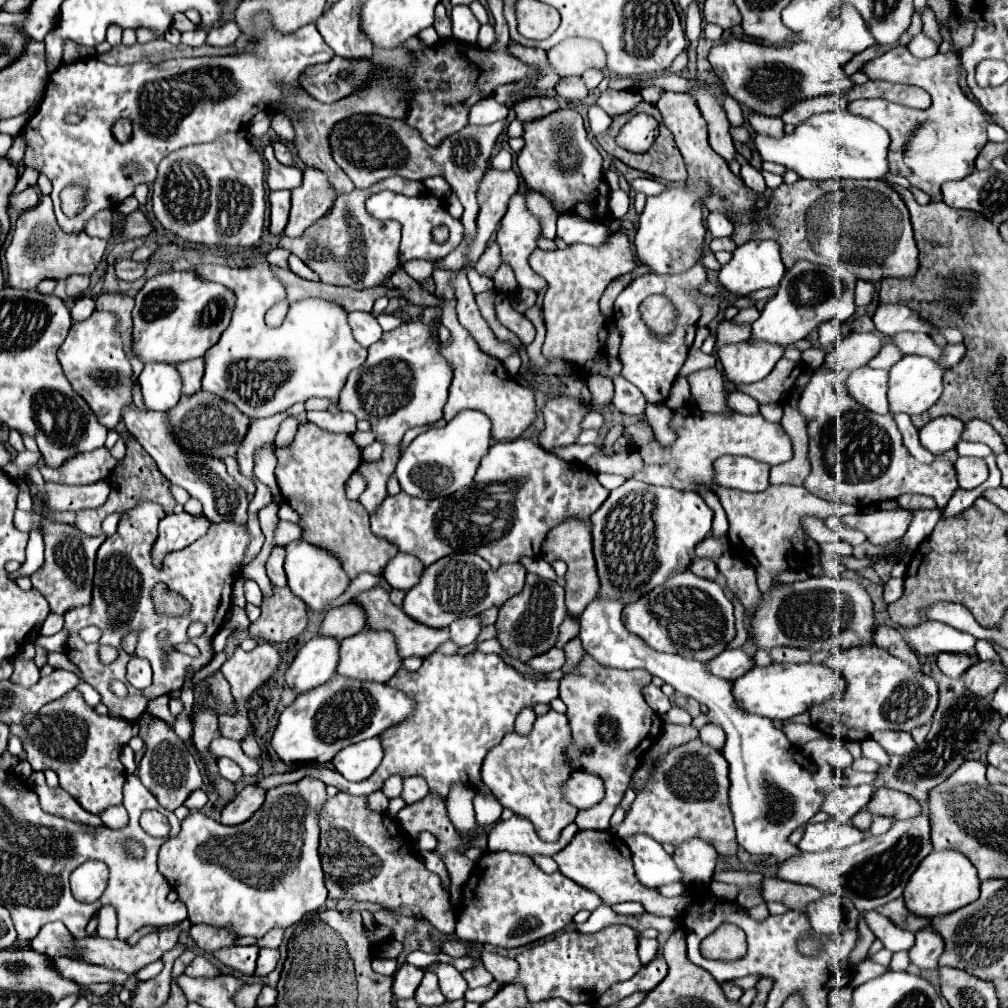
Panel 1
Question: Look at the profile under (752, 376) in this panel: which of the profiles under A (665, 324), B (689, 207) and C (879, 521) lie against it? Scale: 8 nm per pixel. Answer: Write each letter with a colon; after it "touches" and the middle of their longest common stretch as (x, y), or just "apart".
A: apart
B: apart
C: apart

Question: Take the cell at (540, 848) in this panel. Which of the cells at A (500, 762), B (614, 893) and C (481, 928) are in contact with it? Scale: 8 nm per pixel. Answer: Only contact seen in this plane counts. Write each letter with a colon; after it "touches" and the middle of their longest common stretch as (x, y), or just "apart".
A: touches (537, 833)
B: touches (565, 846)
C: touches (510, 853)

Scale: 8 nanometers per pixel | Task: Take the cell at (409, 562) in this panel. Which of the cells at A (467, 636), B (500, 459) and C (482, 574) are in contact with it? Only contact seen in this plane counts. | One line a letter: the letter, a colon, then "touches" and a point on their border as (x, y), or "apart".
A: apart
B: touches (413, 556)
C: touches (418, 582)

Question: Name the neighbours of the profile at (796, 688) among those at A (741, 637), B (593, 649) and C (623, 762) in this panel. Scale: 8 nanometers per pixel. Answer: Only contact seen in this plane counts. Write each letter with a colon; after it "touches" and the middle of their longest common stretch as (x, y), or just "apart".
A: apart
B: touches (746, 710)
C: apart

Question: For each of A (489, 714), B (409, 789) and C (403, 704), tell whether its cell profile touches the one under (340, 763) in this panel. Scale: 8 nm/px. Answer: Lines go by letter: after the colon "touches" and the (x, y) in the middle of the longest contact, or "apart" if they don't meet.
A: touches (373, 771)
B: apart
C: touches (352, 744)

